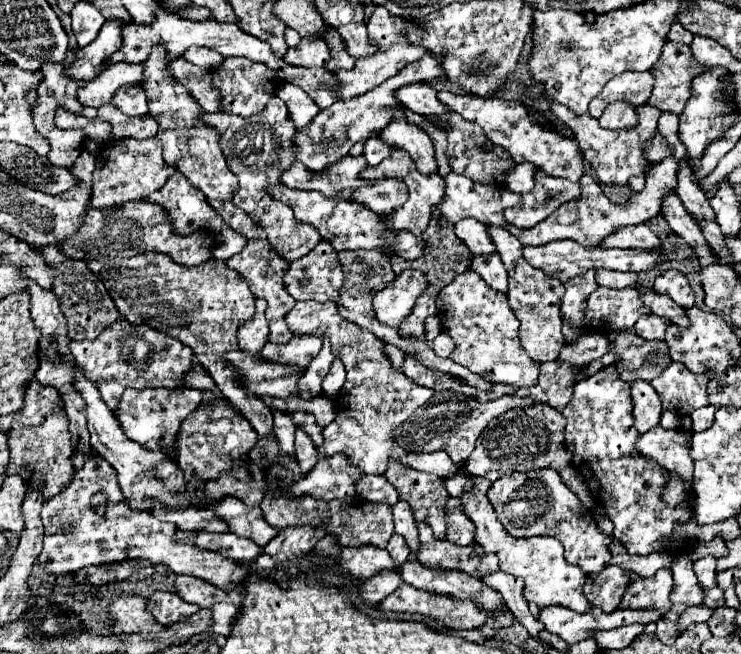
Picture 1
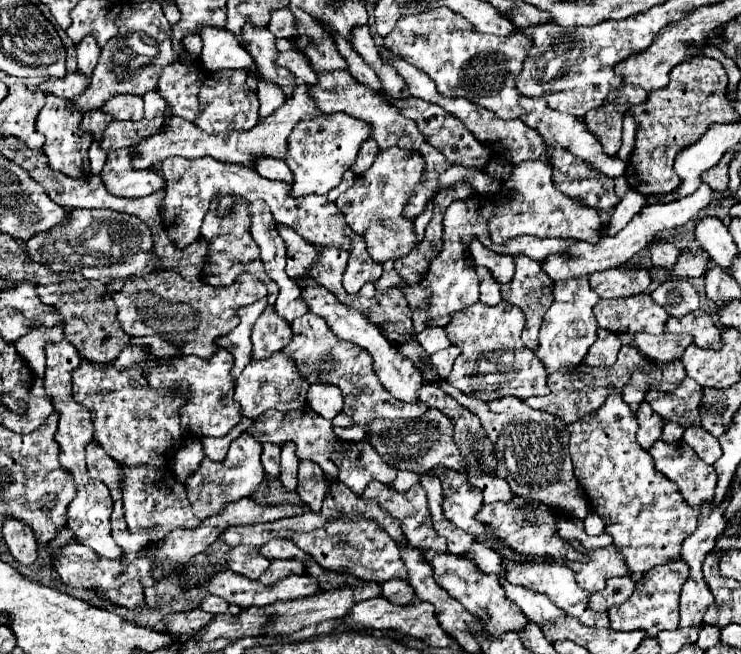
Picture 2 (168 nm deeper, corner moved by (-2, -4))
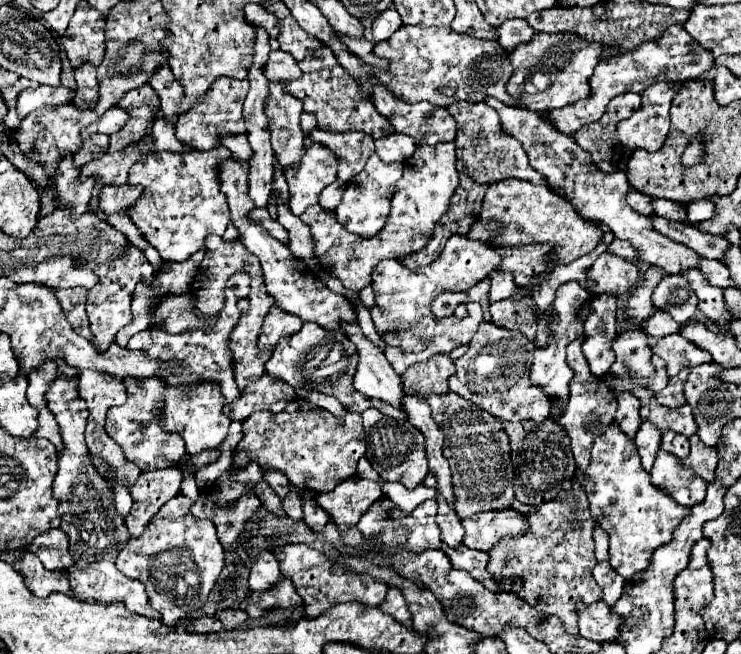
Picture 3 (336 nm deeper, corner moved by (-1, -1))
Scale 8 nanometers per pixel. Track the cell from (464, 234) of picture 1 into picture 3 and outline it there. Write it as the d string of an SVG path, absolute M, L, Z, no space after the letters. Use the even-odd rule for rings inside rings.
M492 274L490 278L492 288L490 288L490 302L498 302L498 300L506 300L510 298L518 286L512 278L512 274Z

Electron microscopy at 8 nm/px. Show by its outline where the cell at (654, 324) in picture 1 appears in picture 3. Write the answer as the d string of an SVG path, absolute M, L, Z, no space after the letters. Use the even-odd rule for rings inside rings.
M670 334L660 338L652 346L652 352L658 354L662 360L666 360L668 376L676 376L682 368L694 368L704 362L712 362L706 350L700 350L696 344L682 338L680 334Z

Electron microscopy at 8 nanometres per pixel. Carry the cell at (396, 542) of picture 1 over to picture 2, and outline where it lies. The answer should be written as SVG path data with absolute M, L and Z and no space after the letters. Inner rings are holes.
M393 577L389 581L385 581L381 585L381 591L383 591L383 597L387 597L389 601L393 603L411 603L415 593L413 593L413 587L409 585L407 579L401 579L401 577Z

